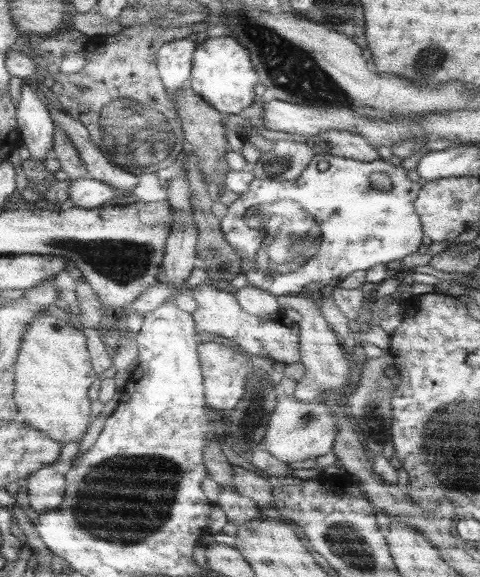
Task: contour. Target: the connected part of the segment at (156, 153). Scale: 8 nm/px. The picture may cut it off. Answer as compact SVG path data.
M135 24L123 26L123 31L117 34L88 37L83 50L85 68L75 75L61 72L53 75L55 84L50 87L51 92L57 96L57 104L63 111L88 128L91 141L102 149L111 164L134 174L159 172L182 156L185 143L175 103L169 98L158 73L156 54L159 47L168 42L195 36L191 27L161 28L154 24Z

